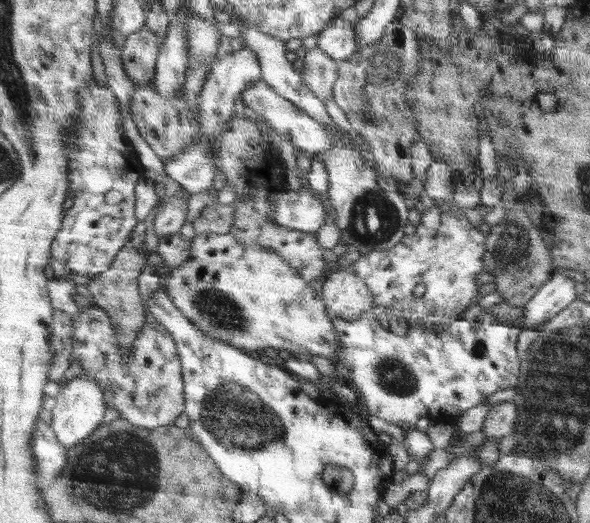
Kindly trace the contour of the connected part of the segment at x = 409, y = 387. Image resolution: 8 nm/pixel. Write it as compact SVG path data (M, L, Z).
M474 304L468 310L464 310L457 317L457 320L452 320L440 331L432 331L416 324L415 326L409 326L406 335L396 335L390 329L386 329L386 325L382 325L382 321L375 318L373 311L363 313L355 320L345 320L344 318L334 316L333 325L336 327L338 341L340 341L340 359L342 359L344 367L350 371L349 385L359 394L365 409L369 412L369 415L386 419L386 421L398 425L398 427L401 427L403 430L414 429L416 421L418 421L420 417L428 417L432 424L451 424L456 421L464 411L468 411L468 409L472 409L472 407L483 403L488 395L492 395L492 393L496 393L496 391L500 391L500 389L513 388L520 379L521 373L518 373L518 367L521 367L521 363L520 359L516 357L516 339L518 339L518 335L520 335L520 329L516 327L516 323L512 323L512 320L500 318L497 314L489 313L477 304Z

